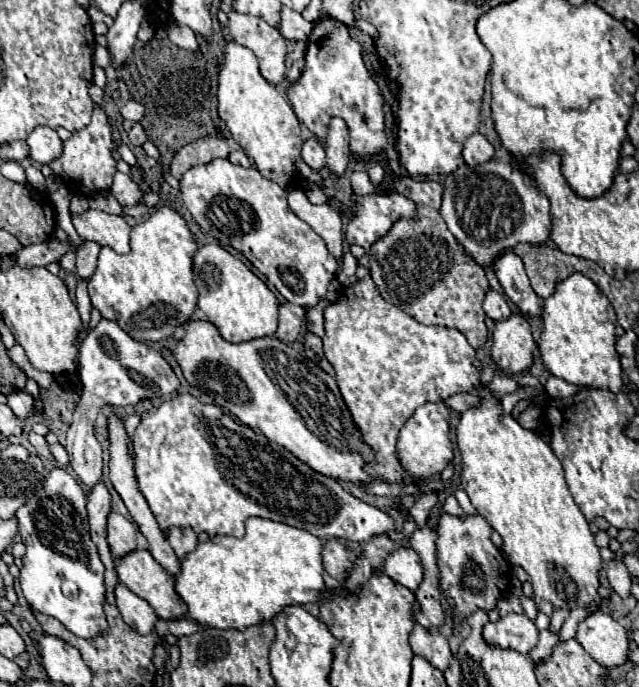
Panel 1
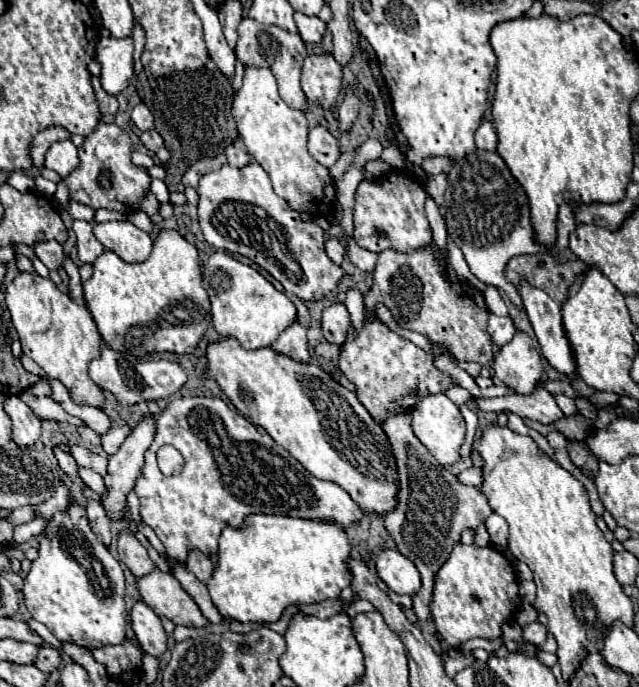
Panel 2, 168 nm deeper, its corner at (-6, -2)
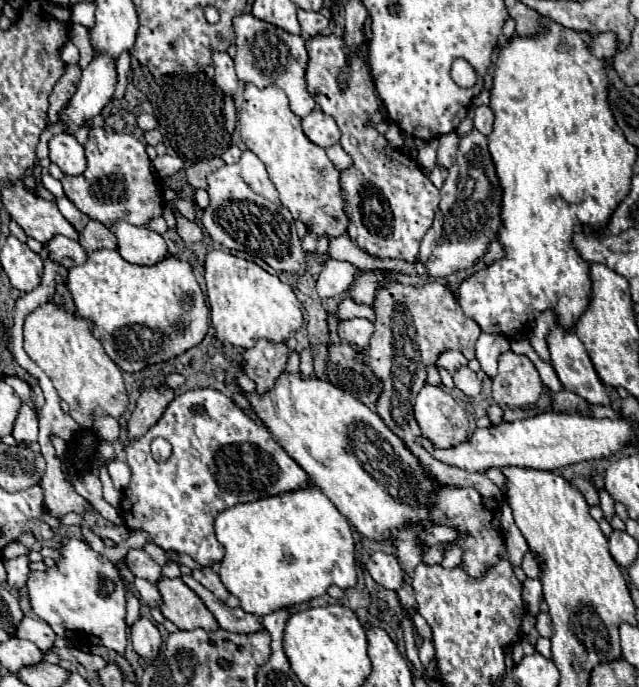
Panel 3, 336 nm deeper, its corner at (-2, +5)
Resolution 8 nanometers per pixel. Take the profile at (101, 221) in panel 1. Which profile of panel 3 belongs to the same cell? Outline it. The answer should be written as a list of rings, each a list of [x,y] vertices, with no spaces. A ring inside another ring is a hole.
[[[118,220],[110,226],[110,232],[118,240],[120,256],[130,264],[150,266],[168,254],[164,238],[158,232],[152,232],[148,228]]]

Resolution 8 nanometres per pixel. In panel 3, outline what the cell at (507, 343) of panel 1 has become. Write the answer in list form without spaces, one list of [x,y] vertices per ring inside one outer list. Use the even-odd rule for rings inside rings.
[[[506,350],[498,358],[498,374],[492,380],[492,394],[500,406],[526,408],[538,402],[542,380],[530,358]]]

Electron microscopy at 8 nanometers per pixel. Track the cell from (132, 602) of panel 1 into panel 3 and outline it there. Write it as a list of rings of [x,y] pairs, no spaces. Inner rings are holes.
[[[140,616],[132,628],[130,628],[130,638],[134,644],[134,650],[142,656],[142,658],[156,658],[160,652],[160,644],[162,644],[162,636],[158,632],[158,628],[144,616]]]

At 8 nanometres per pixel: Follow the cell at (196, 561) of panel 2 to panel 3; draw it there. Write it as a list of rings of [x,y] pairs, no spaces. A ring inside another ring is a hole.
[[[206,566],[206,568],[198,568],[198,570],[192,570],[192,576],[194,576],[202,586],[206,586],[216,598],[220,598],[220,600],[226,602],[226,598],[228,598],[228,590],[222,586],[218,574],[216,574],[210,566]]]

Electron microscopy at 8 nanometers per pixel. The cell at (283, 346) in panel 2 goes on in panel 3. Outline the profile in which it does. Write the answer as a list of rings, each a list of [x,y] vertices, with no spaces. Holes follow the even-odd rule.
[[[258,340],[254,348],[244,352],[246,374],[256,382],[258,392],[266,392],[274,386],[276,378],[284,372],[292,350],[286,342],[274,344],[270,340]]]

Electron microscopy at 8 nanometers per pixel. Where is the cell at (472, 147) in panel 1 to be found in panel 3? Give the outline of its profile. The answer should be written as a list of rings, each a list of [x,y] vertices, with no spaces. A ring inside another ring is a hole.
[[[480,106],[474,112],[474,128],[478,132],[482,132],[484,136],[488,136],[492,132],[492,124],[494,124],[494,114],[488,106]]]

